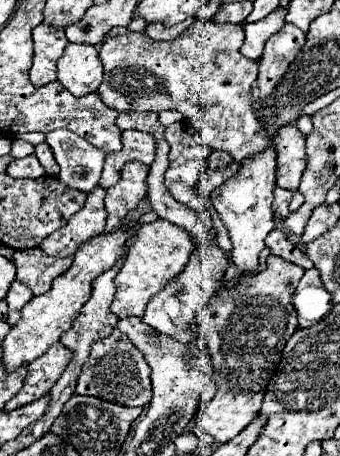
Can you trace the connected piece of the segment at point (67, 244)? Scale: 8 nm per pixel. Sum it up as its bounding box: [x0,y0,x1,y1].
[41,188,105,256]

